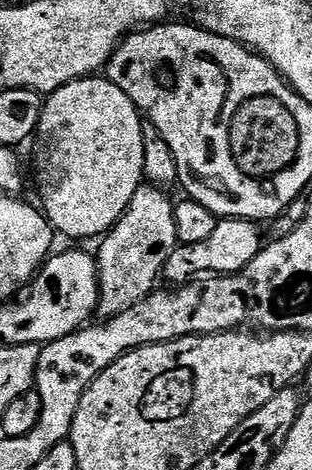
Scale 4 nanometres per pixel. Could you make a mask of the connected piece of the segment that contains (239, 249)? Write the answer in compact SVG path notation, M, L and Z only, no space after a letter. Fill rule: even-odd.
M233 218L219 219L216 230L212 230L209 238L199 244L179 244L168 258L164 276L171 285L181 286L205 277L207 274L229 274L243 272L256 258L256 254L264 247L264 232L253 220L236 220ZM263 236L263 240L262 240Z

